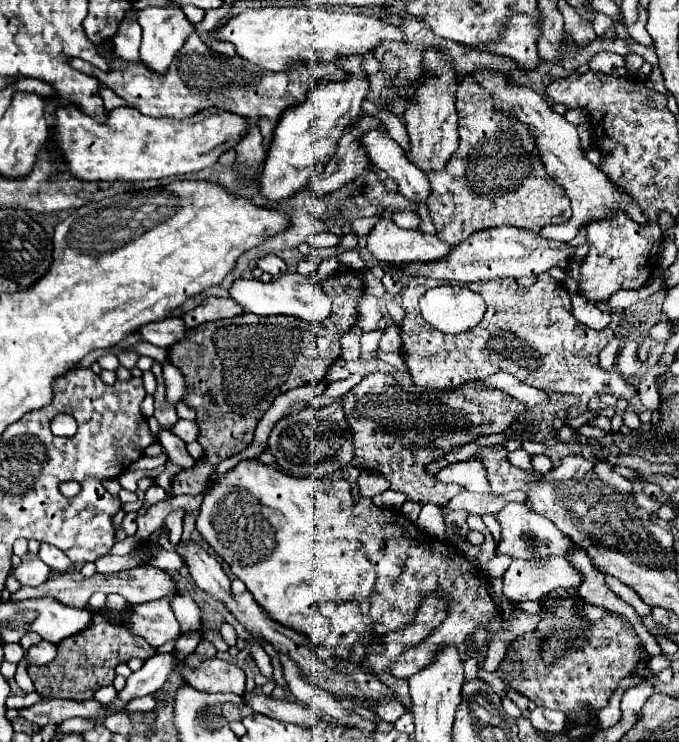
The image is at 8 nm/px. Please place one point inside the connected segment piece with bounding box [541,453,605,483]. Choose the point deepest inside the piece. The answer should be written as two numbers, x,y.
573,466

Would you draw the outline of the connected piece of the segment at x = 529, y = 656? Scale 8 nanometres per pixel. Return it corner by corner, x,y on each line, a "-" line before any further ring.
607,615
599,619
597,623
591,625
589,631
585,631
585,637
587,641
579,641
579,639
573,641
575,647
581,647
579,651
557,659
553,665
547,665
539,655
540,640
543,640
543,637
527,632
513,643
524,667
523,674
514,672
511,667
511,655
506,654
499,669
499,676
513,685
515,691
535,701
535,705
547,709
559,709
569,719
583,723
583,705
589,705
595,711
605,707
611,693
619,687
619,679
631,675
639,659
639,647
641,647
641,641
635,635
631,623
627,619
619,619
619,615

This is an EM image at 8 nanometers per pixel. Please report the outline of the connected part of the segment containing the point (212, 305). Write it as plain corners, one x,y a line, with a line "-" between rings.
229,297
229,299
205,299
197,309
189,311
183,315
183,321
189,321
191,327
205,323
205,321
215,321
215,319
225,319
243,313
243,309

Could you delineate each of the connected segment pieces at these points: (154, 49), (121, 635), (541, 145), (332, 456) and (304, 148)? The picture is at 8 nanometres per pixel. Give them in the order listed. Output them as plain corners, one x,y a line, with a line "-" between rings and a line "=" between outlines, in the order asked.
169,1
167,5
151,5
139,11
139,25
143,29
143,43
141,43
141,61
147,63
153,71
157,73
165,73
169,63
173,61
173,57
177,55
177,51
183,47
185,39
195,33
193,23
187,19
187,15
183,13
181,5
175,5
173,1
=
105,611
91,613
91,629
77,633
77,637
67,637
67,641
57,645
57,657
41,665
37,669
29,667
27,673
33,679
35,691
45,697
61,697
61,699
91,699
97,689
111,685
115,677
115,667
119,663
127,663
133,657
149,659
157,653
155,647
149,647
143,637
135,637
123,623
109,623
109,615
=
477,69
473,73
473,77
481,85
481,89
487,89
491,93
493,109
497,113
503,113
509,119
515,119
515,121
527,125
527,129
531,131
531,137
535,139
535,145
539,149
539,155
541,155
541,161
543,161
547,173
565,189
567,197
571,199
571,205
573,205
571,219
567,223
561,223
561,225
543,227
539,231
539,233
543,233
543,237
551,237
553,241
571,241
581,225
587,225
593,219
603,219
611,211
619,211
619,209
623,209
633,221
637,221
641,225
649,224
649,220
641,213
641,209
637,207
637,203
631,197
619,193
617,187
607,179
607,175
603,171
599,171
593,163
589,163
583,157
575,125
571,125
569,121
565,121
563,115
557,115
549,107
549,103
545,101
543,95
539,95
537,91
533,91
527,85
515,83
503,71
=
343,399
315,409
305,405
299,413
283,417
271,431
269,451
275,455
281,471
293,477
333,477
353,459
353,435
343,413
=
337,57
337,65
347,73
341,81
319,79
311,89
309,97
287,109
275,129
275,139
267,151
267,161
259,177
261,191
271,201
291,197
295,191
305,187
311,177
323,173
325,165
337,151
337,141
349,127
349,123
361,115
361,101
369,91
369,77
363,71
365,57

